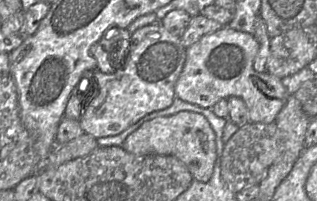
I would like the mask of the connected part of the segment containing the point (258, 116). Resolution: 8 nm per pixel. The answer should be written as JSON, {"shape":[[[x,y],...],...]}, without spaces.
{"shape":[[[222,26],[218,31],[202,36],[186,49],[185,63],[175,83],[175,96],[187,103],[211,109],[218,101],[241,98],[248,110],[250,123],[275,122],[289,94],[282,80],[269,73],[256,72],[253,67],[258,43],[252,34]]]}

